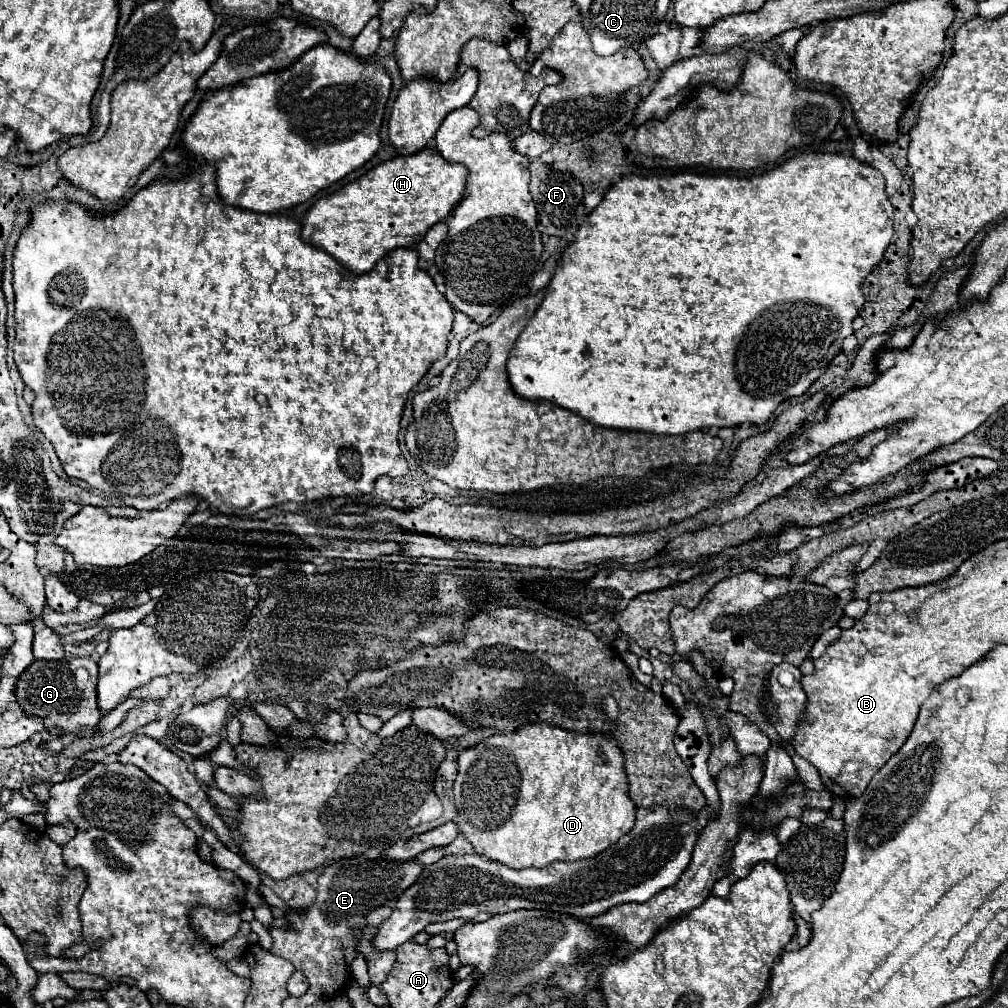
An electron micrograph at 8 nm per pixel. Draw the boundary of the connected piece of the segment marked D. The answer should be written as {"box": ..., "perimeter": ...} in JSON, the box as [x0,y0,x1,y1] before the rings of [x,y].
{"box":[454,723,636,869],"perimeter":[[[528,723],[520,727],[518,731],[504,733],[504,735],[492,735],[484,739],[482,743],[464,749],[458,755],[458,775],[454,781],[454,803],[458,809],[456,823],[460,827],[460,833],[472,843],[476,853],[486,855],[488,859],[504,863],[514,869],[546,867],[552,861],[574,861],[574,859],[586,859],[586,857],[598,855],[600,851],[614,845],[622,835],[626,835],[634,827],[634,813],[636,813],[636,807],[628,797],[628,777],[624,769],[624,755],[616,739],[610,735],[602,735],[602,733],[574,733],[574,731],[566,731],[554,725],[546,725],[546,723]]]}

